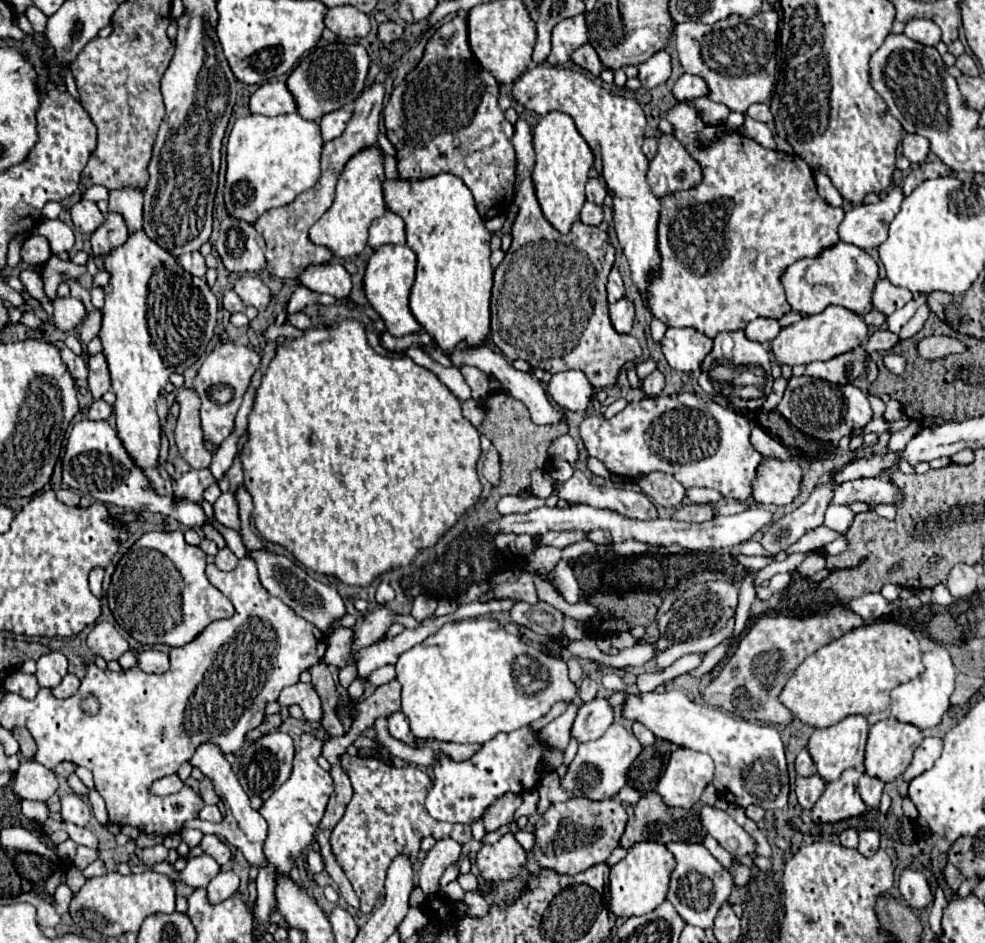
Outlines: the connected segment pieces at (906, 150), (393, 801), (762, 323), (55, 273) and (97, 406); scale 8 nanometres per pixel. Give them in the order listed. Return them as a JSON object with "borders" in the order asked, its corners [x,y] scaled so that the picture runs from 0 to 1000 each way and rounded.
{"borders":[[[[919,142],[915,155],[917,155],[917,165],[927,174],[937,172],[943,163],[943,148],[933,142]]],[[[354,800],[346,802],[346,812],[356,825],[358,846],[352,853],[350,865],[340,876],[334,893],[342,916],[348,920],[352,933],[366,954],[366,967],[375,969],[383,954],[391,948],[391,925],[403,906],[419,906],[421,914],[429,887],[440,887],[442,891],[457,887],[470,896],[479,890],[479,882],[475,875],[454,874],[436,865],[431,859],[431,842],[438,827],[425,814],[401,814],[383,804],[364,804]]],[[[769,337],[764,341],[758,344],[756,348],[756,356],[764,363],[771,363],[771,365],[783,365],[787,361],[787,356],[791,354],[793,346],[789,339],[785,337]]],[[[54,269],[50,274],[50,278],[46,278],[44,284],[44,299],[46,299],[46,314],[50,318],[58,316],[58,303],[62,301],[62,297],[68,295],[78,295],[86,291],[86,282],[62,282],[62,276]]],[[[98,424],[98,426],[92,428],[88,443],[90,443],[90,445],[111,445],[113,437],[115,437],[115,435],[113,435],[113,431],[111,431],[107,424]]]]}

